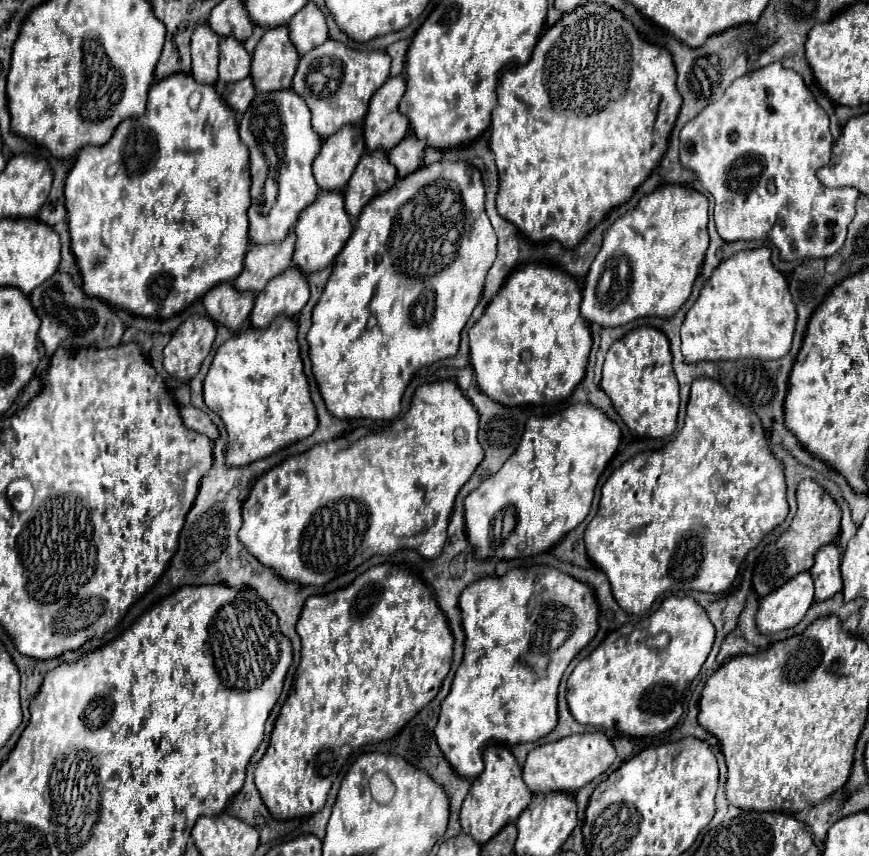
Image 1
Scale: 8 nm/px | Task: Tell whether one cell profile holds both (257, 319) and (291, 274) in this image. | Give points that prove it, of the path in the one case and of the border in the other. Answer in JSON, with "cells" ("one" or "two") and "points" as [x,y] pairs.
{"cells":"one","points":[[268,317],[281,298]]}

